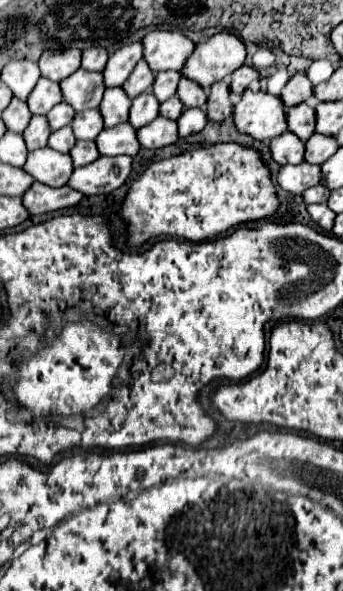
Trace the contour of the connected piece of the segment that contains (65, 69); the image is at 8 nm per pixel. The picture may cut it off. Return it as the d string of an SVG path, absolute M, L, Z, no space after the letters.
M62 49L62 51L44 51L38 67L42 71L42 77L54 79L60 83L68 75L72 75L76 69L80 69L80 49Z

